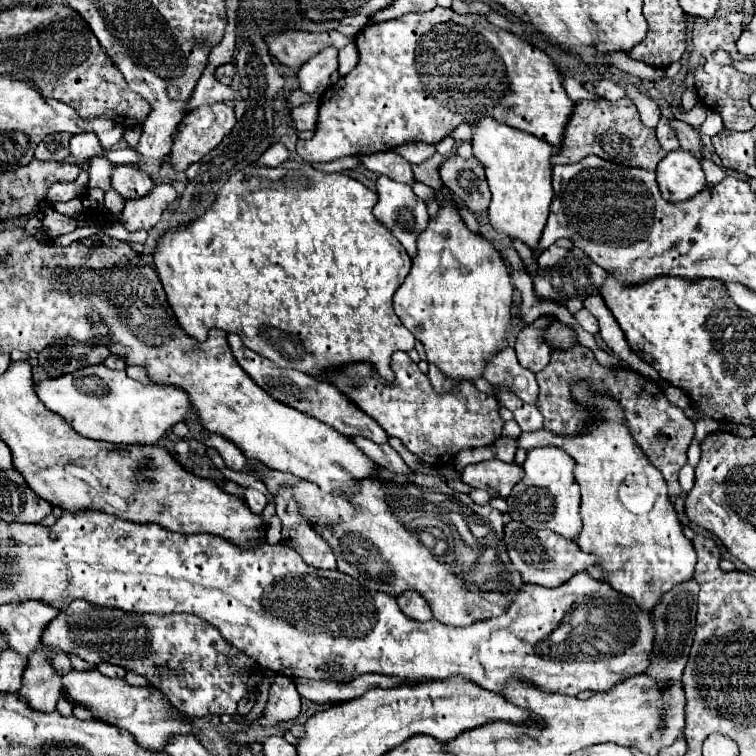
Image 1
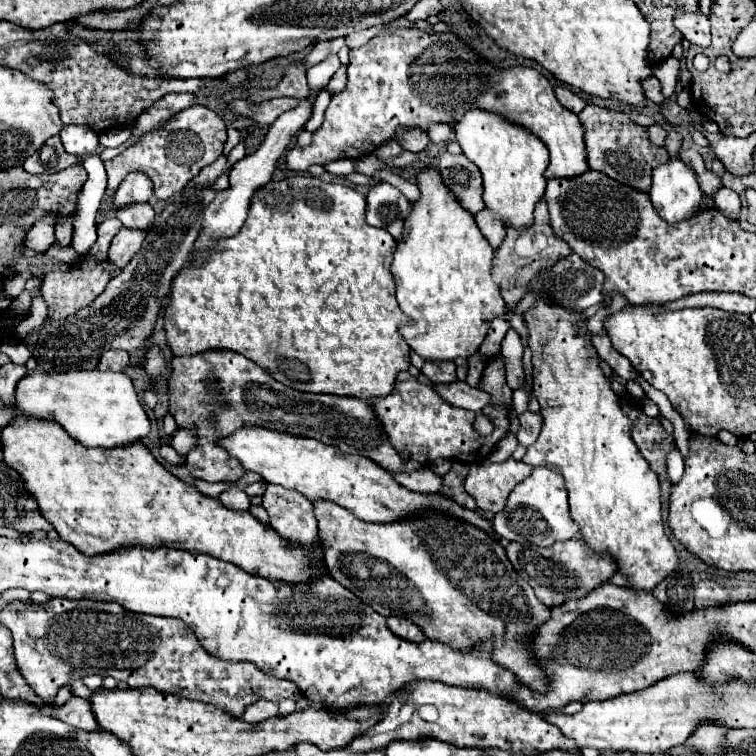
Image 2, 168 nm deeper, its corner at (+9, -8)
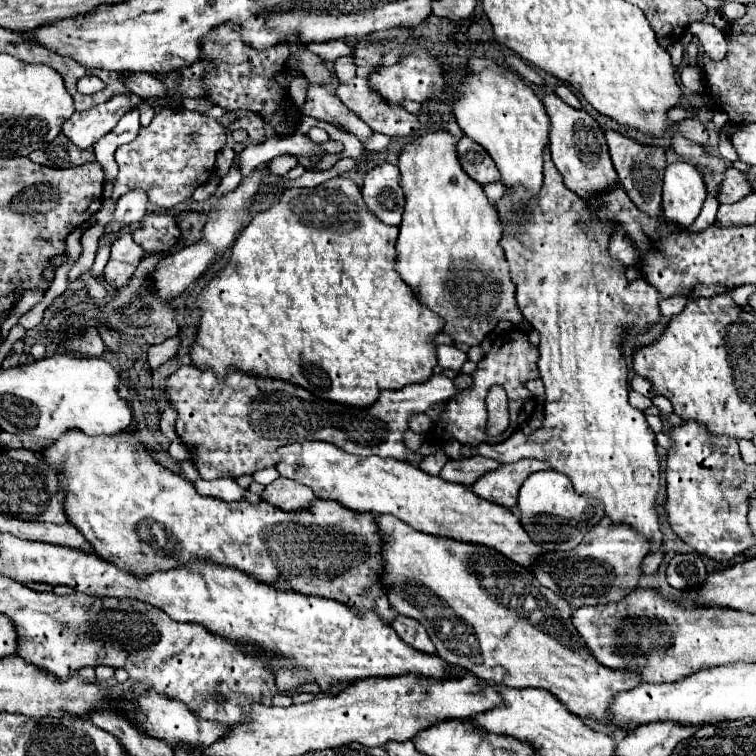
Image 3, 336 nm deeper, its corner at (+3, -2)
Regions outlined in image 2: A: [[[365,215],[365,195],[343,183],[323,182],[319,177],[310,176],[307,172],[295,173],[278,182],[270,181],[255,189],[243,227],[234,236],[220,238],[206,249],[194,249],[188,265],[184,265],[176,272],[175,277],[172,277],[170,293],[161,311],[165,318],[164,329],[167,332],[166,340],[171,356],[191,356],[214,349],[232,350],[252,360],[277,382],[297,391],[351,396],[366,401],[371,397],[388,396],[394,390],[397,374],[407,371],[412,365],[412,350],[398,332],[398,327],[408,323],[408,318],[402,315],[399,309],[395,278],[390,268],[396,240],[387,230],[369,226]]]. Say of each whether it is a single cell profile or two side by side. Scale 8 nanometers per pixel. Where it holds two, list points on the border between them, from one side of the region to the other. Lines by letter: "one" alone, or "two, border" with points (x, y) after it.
A: one

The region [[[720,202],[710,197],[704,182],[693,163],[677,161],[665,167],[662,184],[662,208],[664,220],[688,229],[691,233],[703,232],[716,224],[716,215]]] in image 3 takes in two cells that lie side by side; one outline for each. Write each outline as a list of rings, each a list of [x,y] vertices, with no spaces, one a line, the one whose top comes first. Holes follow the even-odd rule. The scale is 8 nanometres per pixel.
[[[677,161],[665,167],[662,184],[664,220],[686,229],[701,213],[707,189],[693,163]]]
[[[708,196],[707,199],[705,199],[701,213],[697,216],[695,222],[691,224],[688,231],[691,233],[703,232],[703,230],[706,230],[709,226],[712,226],[712,224],[716,224],[719,205],[720,202],[718,199]]]

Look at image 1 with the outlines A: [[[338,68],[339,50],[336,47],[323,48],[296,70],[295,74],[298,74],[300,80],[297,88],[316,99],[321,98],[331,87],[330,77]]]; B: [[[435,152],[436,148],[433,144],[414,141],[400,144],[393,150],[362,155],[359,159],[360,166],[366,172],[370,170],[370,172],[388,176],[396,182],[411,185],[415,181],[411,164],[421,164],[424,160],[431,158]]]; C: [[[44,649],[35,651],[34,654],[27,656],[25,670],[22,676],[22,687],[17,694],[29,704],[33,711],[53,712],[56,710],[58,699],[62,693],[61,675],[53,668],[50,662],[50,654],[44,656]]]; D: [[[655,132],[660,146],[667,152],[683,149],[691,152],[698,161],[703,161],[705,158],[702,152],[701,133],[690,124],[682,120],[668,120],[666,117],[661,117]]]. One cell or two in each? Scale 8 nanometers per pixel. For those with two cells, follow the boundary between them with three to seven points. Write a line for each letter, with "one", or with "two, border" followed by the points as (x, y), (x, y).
A: one
B: two, border (392, 150), (398, 152), (411, 163)
C: one
D: two, border (670, 120), (670, 126), (675, 132), (681, 148)

